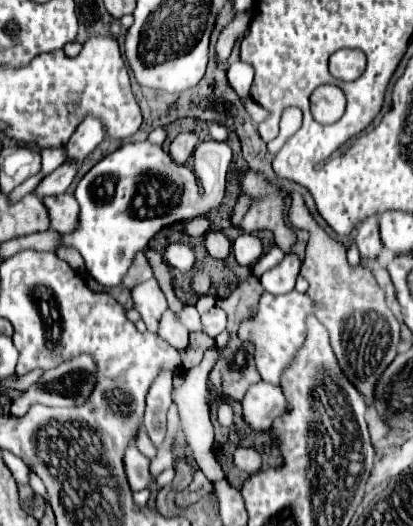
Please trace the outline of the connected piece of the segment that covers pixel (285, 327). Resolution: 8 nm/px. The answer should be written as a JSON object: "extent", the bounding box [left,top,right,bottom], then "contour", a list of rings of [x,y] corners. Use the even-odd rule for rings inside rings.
{"extent":[238,290,318,384],"contour":[[[296,290],[284,296],[264,296],[260,298],[258,314],[250,322],[244,322],[240,326],[238,336],[242,340],[254,342],[256,346],[256,364],[258,364],[258,372],[264,382],[280,384],[284,370],[290,368],[290,364],[294,362],[294,358],[298,356],[300,348],[306,342],[306,318],[314,314],[316,308],[318,306],[314,304],[312,298]]]}

